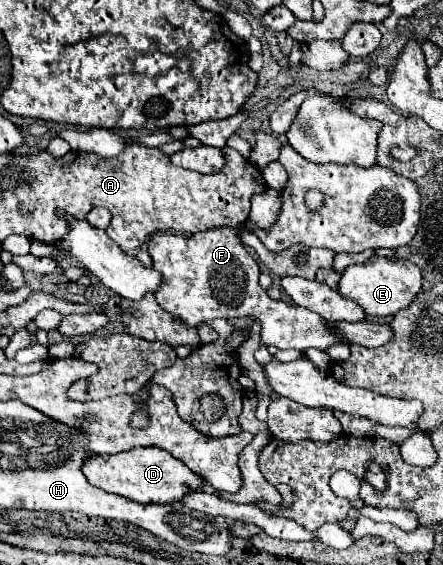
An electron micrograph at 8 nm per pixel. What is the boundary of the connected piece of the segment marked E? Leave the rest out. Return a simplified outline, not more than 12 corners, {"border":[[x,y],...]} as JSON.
{"border":[[373,257],[351,265],[339,295],[387,317],[421,291],[411,261]]}

